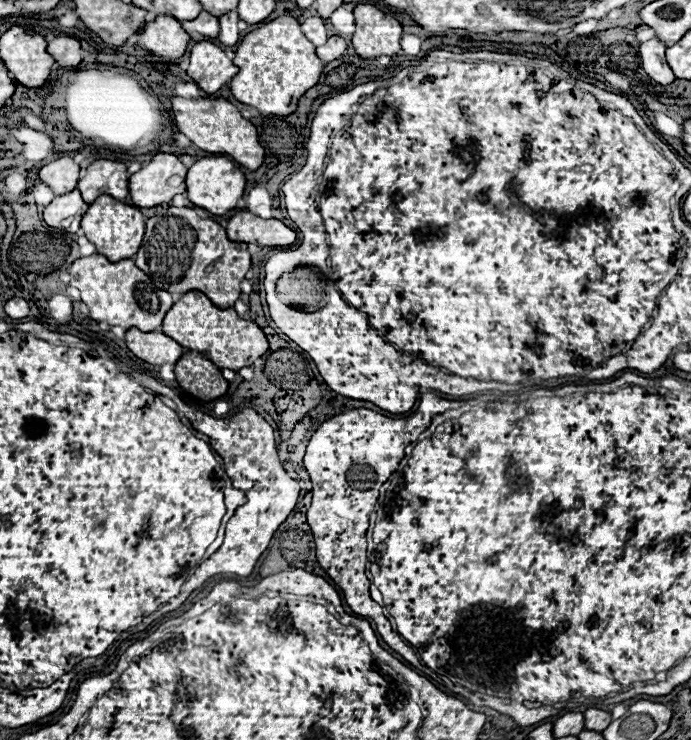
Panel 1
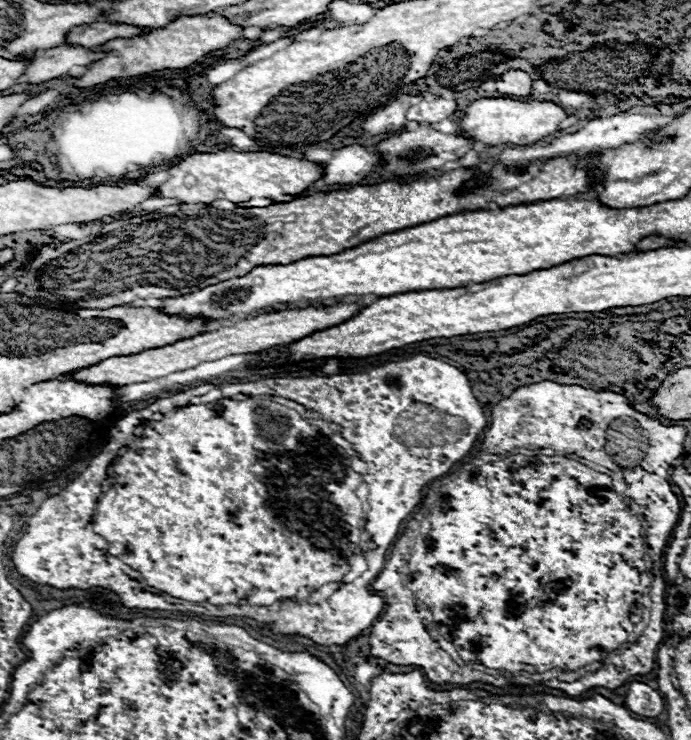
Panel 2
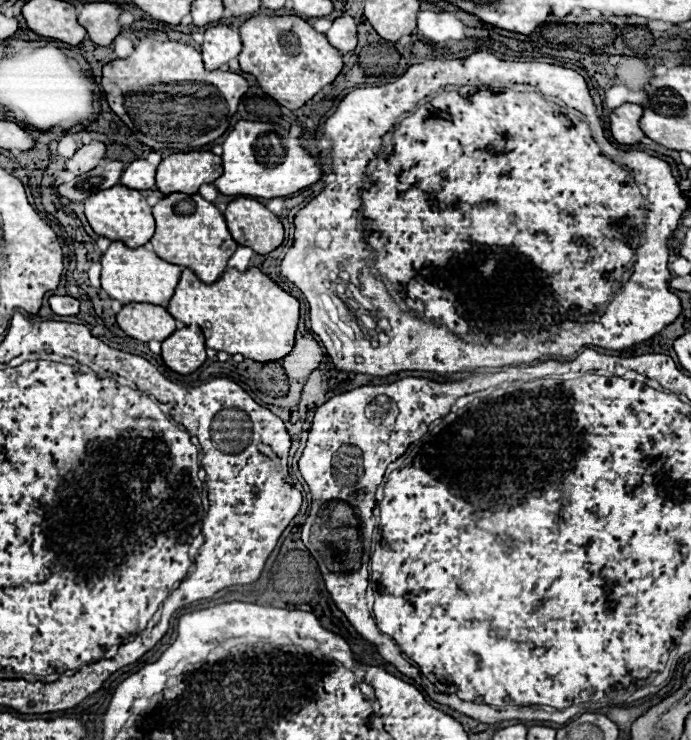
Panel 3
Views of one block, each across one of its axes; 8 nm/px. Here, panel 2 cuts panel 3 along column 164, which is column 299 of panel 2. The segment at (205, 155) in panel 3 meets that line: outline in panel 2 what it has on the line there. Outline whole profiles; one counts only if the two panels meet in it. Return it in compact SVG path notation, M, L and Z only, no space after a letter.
M220 150L220 152L204 152L192 154L184 158L180 164L170 168L170 180L160 186L160 198L178 198L182 202L194 204L208 204L216 200L220 194L226 200L240 204L252 198L268 198L278 200L284 196L298 196L310 184L318 182L324 176L324 168L316 162L270 154L270 152L234 152L234 150Z

